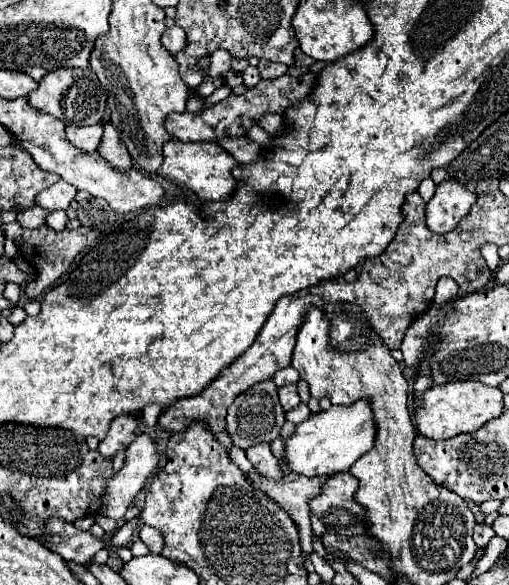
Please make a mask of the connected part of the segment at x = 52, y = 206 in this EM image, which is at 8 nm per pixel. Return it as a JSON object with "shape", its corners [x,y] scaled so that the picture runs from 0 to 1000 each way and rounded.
{"shape":[[[118,308],[71,335],[71,352],[98,359],[98,362],[130,359],[138,352],[138,345],[145,342],[145,332],[149,332],[149,321],[141,321],[126,308]]]}

